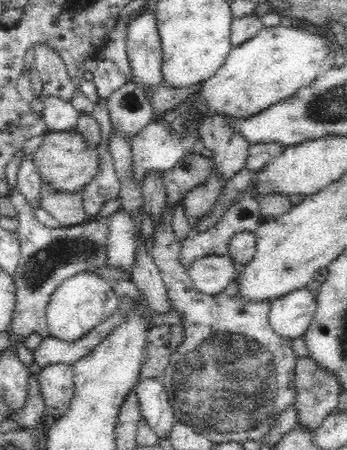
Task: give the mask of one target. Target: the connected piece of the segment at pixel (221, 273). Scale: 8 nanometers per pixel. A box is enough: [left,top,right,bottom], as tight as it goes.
[188,255,237,295]

